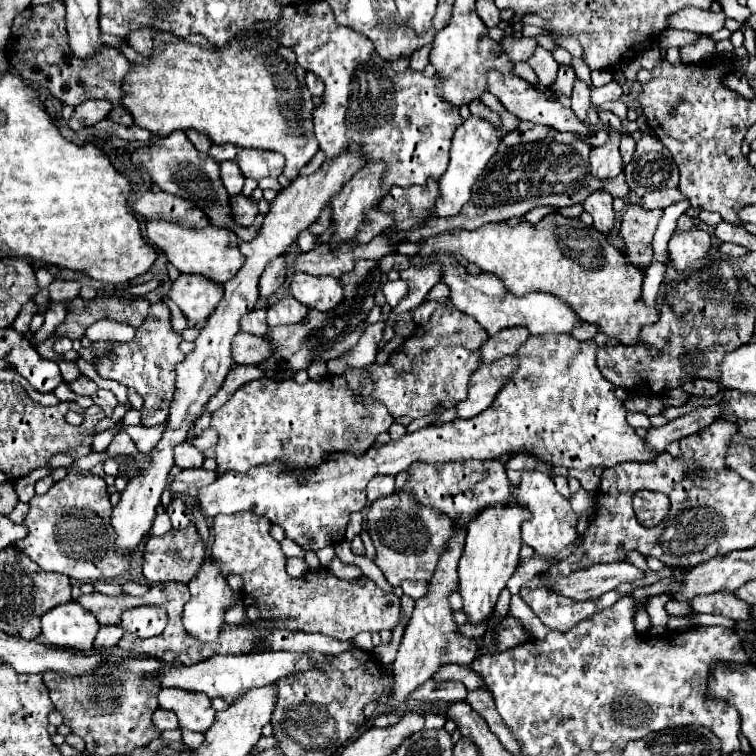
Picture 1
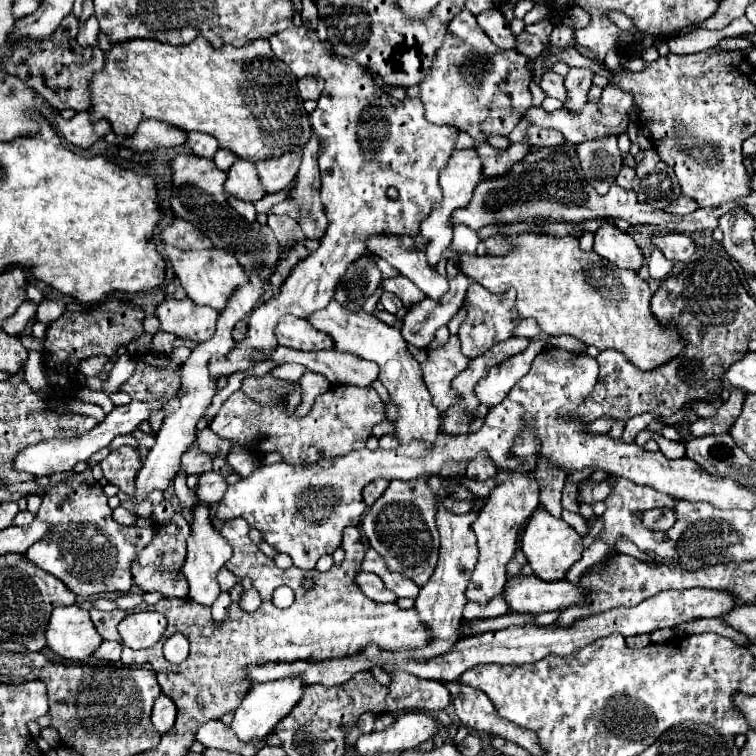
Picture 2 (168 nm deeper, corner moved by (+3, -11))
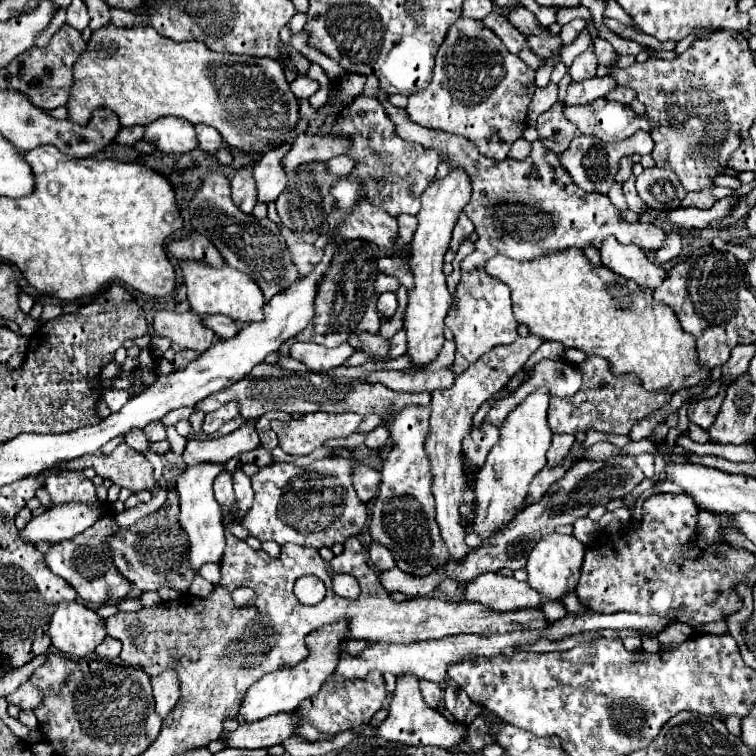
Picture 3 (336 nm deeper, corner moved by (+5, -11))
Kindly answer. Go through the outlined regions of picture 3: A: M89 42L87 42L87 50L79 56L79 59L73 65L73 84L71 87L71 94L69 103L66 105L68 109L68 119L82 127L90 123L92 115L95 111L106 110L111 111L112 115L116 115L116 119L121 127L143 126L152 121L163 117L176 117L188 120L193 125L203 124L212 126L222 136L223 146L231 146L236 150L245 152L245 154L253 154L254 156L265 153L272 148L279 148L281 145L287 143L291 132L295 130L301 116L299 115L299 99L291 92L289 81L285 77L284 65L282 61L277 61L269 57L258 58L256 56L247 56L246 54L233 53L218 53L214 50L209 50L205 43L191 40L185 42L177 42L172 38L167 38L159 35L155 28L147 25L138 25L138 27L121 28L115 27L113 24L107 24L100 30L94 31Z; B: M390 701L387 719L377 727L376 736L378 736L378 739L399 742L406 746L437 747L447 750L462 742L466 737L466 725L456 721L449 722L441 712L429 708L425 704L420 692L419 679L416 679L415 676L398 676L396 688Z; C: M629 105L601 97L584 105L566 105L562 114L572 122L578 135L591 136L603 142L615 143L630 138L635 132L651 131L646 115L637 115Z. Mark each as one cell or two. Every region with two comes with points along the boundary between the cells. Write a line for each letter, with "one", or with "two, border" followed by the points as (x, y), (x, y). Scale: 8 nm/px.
A: one
B: one
C: one

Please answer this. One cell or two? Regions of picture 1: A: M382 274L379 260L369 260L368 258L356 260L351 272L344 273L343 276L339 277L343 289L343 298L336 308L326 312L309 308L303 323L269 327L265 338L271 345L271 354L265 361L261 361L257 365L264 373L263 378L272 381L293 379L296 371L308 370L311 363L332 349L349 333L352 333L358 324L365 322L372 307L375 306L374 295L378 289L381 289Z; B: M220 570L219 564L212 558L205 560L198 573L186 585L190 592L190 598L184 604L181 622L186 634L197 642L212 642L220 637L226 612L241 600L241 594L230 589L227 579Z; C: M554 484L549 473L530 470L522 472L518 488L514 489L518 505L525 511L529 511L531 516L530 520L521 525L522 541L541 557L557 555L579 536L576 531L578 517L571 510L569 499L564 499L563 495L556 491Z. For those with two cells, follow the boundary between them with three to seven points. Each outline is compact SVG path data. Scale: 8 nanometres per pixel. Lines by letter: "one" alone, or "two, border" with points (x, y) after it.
A: one
B: one
C: one

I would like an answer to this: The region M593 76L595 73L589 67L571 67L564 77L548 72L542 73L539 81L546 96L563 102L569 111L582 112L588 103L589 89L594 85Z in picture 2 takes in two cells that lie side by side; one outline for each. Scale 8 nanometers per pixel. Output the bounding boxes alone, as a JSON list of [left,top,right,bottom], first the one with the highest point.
[[564,67,595,112],[539,72,568,105]]

